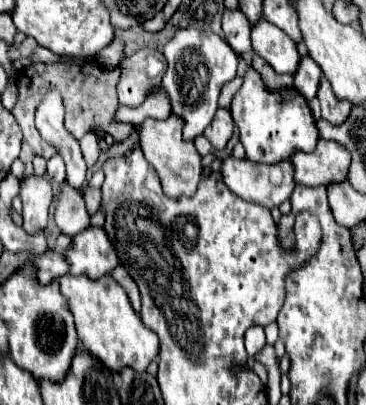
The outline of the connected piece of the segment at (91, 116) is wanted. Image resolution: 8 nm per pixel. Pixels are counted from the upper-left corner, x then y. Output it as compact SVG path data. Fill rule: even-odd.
M34 63L28 73L34 73L32 83L26 91L26 95L20 99L20 107L26 107L26 101L40 101L40 97L46 93L46 89L58 89L62 95L62 103L66 109L66 129L80 139L86 131L98 131L98 135L110 133L110 123L112 123L112 137L116 141L124 141L132 125L122 125L114 121L114 113L118 109L118 99L116 99L116 83L120 77L120 69L104 69L98 63L84 63L84 65L68 65L68 63Z

